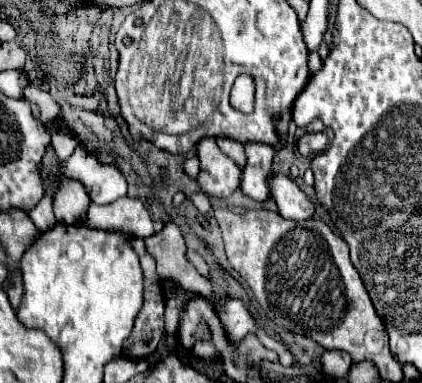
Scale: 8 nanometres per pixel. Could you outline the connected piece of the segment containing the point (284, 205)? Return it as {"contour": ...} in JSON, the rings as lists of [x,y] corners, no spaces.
{"contour":[[[271,175],[269,179],[271,185],[271,197],[275,199],[279,213],[285,219],[295,219],[295,221],[303,221],[303,219],[311,219],[315,213],[315,205],[311,203],[311,199],[299,189],[299,185],[291,179],[287,179],[285,175]]]}

